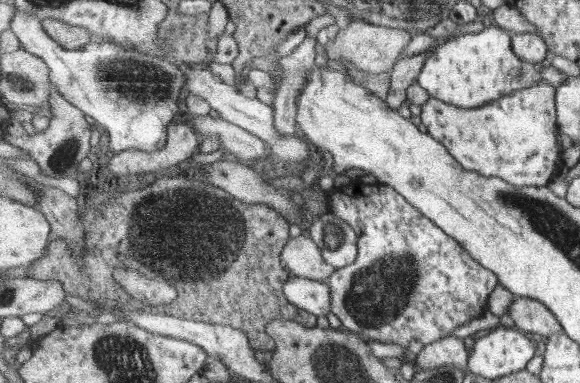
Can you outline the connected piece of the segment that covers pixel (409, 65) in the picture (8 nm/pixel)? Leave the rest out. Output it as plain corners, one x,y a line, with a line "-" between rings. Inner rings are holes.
431,48
429,52
423,54
415,54
415,56
407,56
407,58
399,58
391,70
391,87
389,96
386,98
387,104
391,108
398,108
408,101
408,89
417,83
419,75
423,70
423,65
427,61
427,57
435,51

